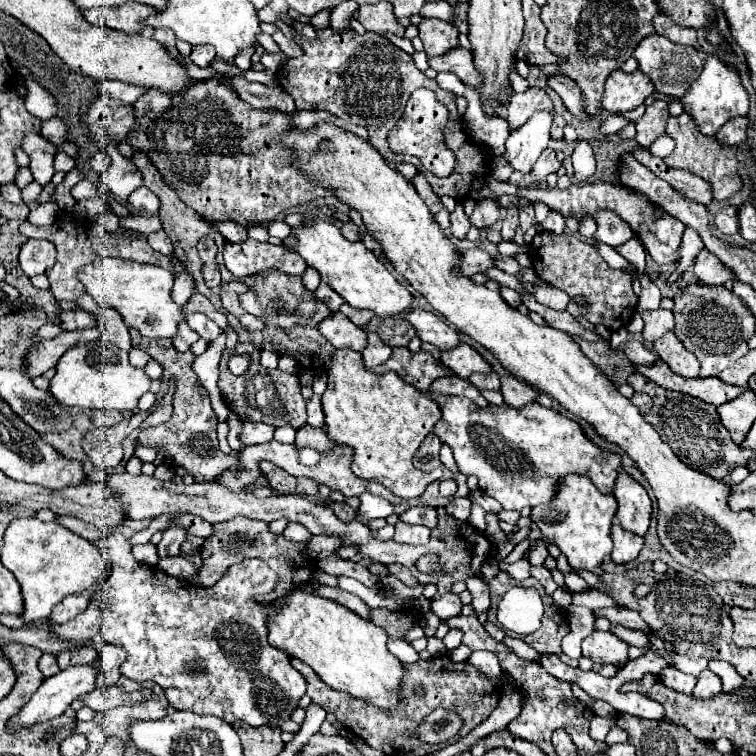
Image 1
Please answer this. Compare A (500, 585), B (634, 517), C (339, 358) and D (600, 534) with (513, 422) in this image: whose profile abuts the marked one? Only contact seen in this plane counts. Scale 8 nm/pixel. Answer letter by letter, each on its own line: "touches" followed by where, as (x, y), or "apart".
A: apart
B: touches (616, 479)
C: touches (440, 410)
D: touches (569, 475)

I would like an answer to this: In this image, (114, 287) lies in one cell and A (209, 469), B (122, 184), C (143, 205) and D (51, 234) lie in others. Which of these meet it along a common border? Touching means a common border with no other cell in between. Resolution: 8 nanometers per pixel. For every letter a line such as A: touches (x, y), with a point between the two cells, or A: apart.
A: touches (147, 337)
B: apart
C: apart
D: touches (120, 257)

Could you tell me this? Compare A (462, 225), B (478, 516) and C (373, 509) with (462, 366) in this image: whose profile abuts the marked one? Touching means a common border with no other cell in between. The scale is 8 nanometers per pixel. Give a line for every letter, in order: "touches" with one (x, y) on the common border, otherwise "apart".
A: apart
B: apart
C: apart

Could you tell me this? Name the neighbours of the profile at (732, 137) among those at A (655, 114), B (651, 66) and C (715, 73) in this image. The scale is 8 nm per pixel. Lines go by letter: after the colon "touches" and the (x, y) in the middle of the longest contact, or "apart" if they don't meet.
A: apart
B: apart
C: touches (728, 120)

